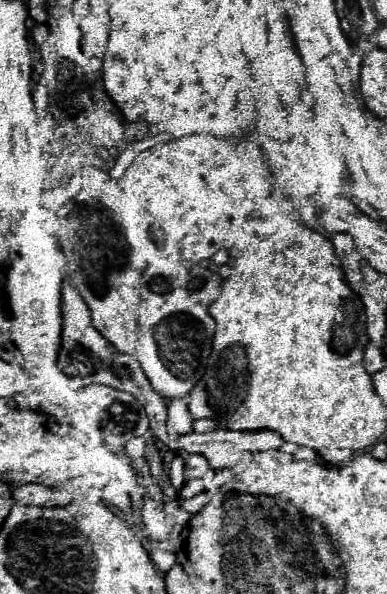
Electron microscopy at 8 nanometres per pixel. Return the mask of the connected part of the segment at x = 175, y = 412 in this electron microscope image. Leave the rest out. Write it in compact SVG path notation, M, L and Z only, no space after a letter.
M169 400L167 404L167 432L171 436L183 436L193 432L193 418L187 410L187 404L183 400Z

